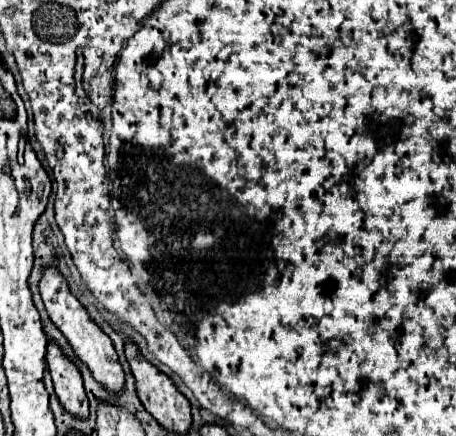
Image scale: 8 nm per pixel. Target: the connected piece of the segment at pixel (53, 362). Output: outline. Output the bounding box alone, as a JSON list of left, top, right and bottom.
[47,344,89,420]

